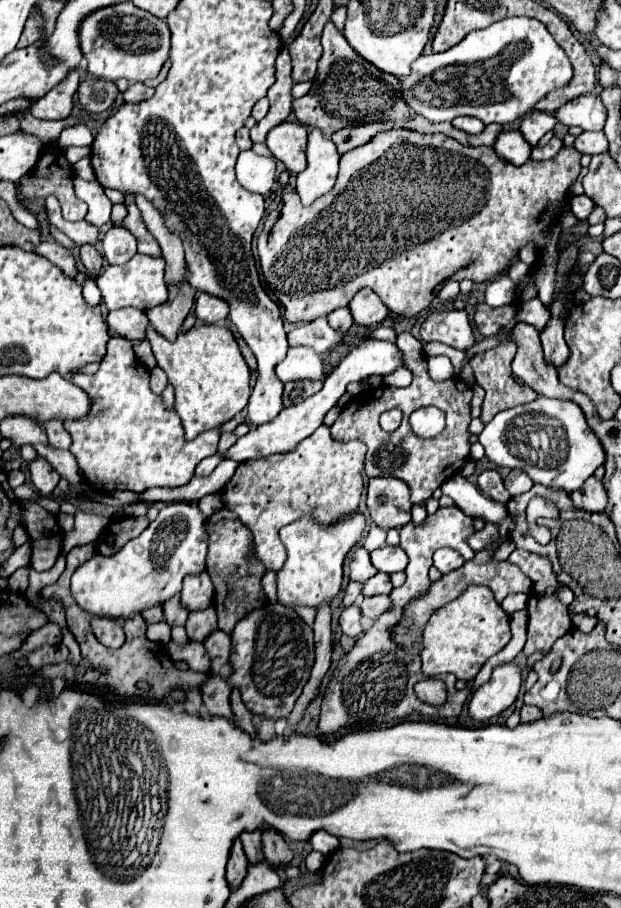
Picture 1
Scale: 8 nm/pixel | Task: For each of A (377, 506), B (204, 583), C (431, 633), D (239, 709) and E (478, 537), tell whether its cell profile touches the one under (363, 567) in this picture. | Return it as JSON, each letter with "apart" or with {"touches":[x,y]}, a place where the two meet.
{"A":"apart","B":"apart","C":"apart","D":"apart","E":"apart"}

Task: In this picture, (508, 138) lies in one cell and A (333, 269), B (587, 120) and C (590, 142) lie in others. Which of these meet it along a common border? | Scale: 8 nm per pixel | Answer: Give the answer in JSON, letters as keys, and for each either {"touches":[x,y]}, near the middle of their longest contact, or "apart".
{"A":{"touches":[507,161]},"B":"apart","C":"apart"}

